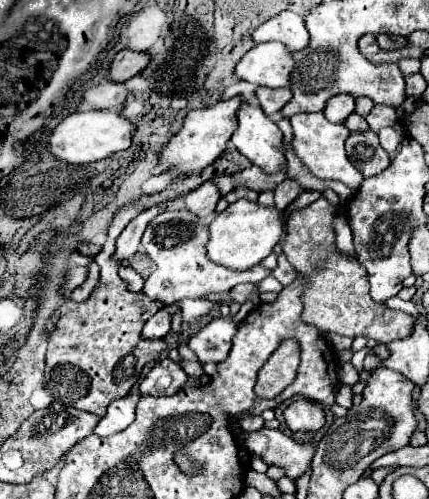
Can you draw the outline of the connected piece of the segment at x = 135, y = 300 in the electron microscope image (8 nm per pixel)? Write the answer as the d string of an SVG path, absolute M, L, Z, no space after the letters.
M193 173L192 175L179 179L172 183L166 189L161 192L156 192L148 197L144 203L138 199L138 201L132 201L124 207L120 207L110 223L110 229L108 229L108 239L106 243L102 245L102 251L94 257L96 263L100 265L100 283L98 287L92 291L92 295L78 303L78 307L66 315L62 315L56 323L56 329L52 331L52 349L46 351L46 377L44 377L44 385L46 389L50 391L58 391L58 397L62 397L62 403L64 405L72 405L76 409L84 409L84 411L90 411L90 413L96 413L96 415L104 415L106 413L106 407L124 397L126 391L136 383L136 379L140 377L142 373L142 367L160 357L160 353L164 351L164 341L162 339L154 339L154 341L146 341L140 337L140 331L142 331L142 325L158 311L162 309L162 303L158 301L152 301L150 297L146 297L142 291L140 293L132 293L126 289L124 281L118 277L114 265L112 265L112 253L114 253L114 241L118 237L118 233L122 233L122 229L140 213L140 211L146 211L148 207L156 205L157 203L163 202L167 199L181 196L188 193L200 186L200 181L196 179L196 175L200 173Z

